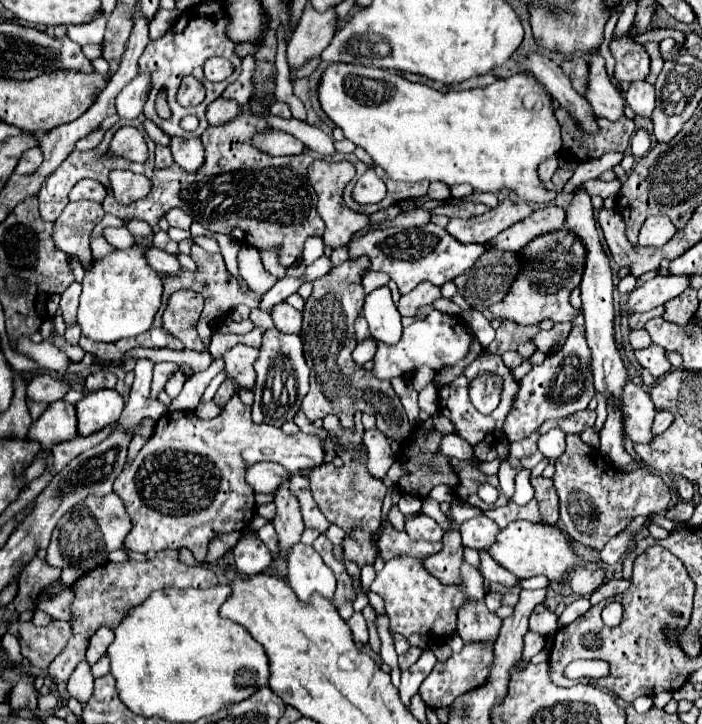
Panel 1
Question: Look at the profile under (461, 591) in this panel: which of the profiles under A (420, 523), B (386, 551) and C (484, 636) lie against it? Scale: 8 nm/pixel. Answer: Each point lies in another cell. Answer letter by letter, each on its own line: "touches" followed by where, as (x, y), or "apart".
A: apart
B: touches (404, 555)
C: touches (460, 610)

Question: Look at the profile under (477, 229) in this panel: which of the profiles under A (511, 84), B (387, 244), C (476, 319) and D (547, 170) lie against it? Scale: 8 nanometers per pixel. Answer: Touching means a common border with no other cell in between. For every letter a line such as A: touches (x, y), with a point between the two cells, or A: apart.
A: touches (525, 201)
B: touches (461, 240)
C: apart
D: apart

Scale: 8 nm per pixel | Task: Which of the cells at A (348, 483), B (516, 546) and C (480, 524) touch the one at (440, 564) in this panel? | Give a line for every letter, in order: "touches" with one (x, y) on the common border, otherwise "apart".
A: apart
B: apart
C: touches (460, 538)

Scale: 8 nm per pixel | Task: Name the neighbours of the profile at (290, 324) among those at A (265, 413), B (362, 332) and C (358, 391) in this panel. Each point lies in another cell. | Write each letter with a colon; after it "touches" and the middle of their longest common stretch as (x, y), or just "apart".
A: touches (285, 332)
B: apart
C: touches (302, 322)

